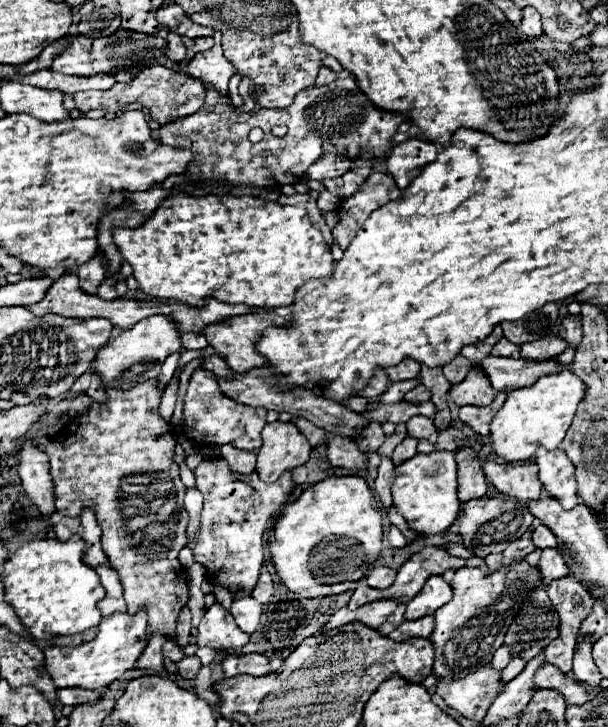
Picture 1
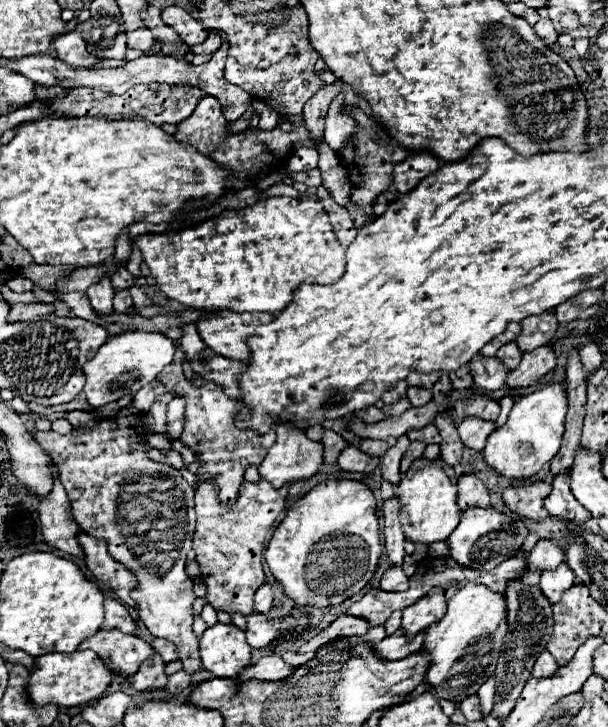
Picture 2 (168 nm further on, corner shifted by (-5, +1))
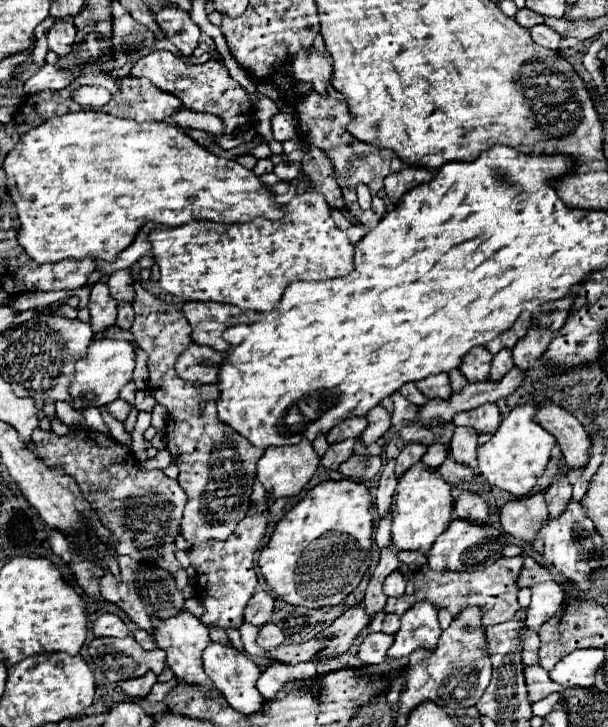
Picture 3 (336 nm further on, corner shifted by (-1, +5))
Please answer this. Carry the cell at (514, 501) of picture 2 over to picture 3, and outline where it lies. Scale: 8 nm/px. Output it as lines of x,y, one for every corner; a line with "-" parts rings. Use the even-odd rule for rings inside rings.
542,493
508,501
500,511
500,523
504,531
518,539
530,541
534,547
540,547
538,531
546,519
548,519
548,507

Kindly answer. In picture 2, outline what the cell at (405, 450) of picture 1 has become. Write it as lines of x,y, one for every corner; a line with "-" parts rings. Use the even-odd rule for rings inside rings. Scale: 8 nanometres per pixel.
412,441
412,443
410,443
410,447
408,447
408,451
406,451
406,453
404,453
404,457
402,457
402,465
400,465
400,471
402,471
402,473
406,473
406,471
410,469
412,461
422,457
424,449
426,449
426,445
424,445
424,443
420,443
420,441

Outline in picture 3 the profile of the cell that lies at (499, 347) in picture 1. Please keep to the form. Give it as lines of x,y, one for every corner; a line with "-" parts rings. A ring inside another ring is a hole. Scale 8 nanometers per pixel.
500,349
500,351
494,355
490,379
496,381
496,379
504,377
512,367
514,367
514,363
512,363
512,351
510,351
510,349

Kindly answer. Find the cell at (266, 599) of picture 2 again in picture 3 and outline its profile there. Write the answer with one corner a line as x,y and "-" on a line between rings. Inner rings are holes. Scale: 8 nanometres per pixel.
256,591
246,605
244,619
248,623
256,625
256,627
262,627
264,623
268,623
270,615
272,615
272,609
274,609
274,599
266,591

